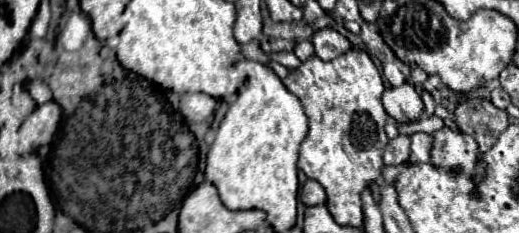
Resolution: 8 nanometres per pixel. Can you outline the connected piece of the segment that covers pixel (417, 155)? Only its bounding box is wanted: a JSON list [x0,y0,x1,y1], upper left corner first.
[409,134,433,164]

